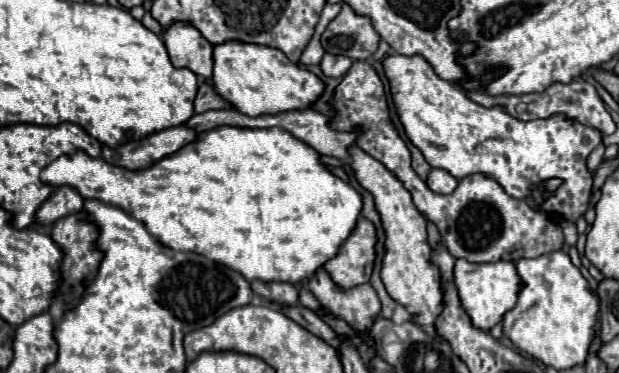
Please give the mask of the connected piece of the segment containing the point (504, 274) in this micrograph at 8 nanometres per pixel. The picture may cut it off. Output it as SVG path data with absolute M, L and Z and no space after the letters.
M465 259L455 261L453 281L457 285L459 303L463 311L471 317L471 323L477 329L491 329L497 325L505 311L513 309L517 303L517 293L521 289L521 279L515 271L515 265L509 261L495 261L495 263L469 263Z

